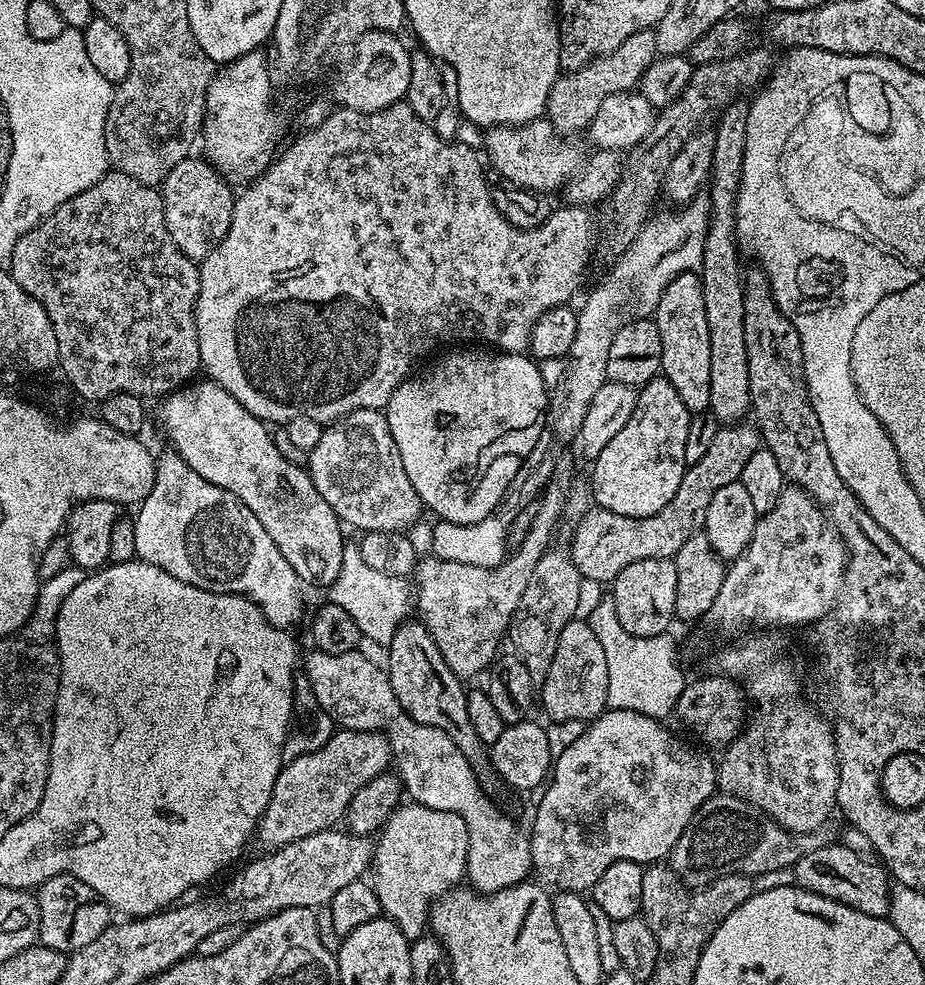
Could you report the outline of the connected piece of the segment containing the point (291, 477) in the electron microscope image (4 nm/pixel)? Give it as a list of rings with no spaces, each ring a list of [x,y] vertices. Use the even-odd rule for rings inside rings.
[[[211,382],[204,384],[189,383],[187,386],[170,392],[163,399],[160,420],[168,436],[170,448],[179,454],[197,474],[202,474],[206,482],[222,486],[230,494],[234,494],[252,511],[254,518],[262,522],[266,534],[274,538],[274,546],[282,550],[282,558],[290,562],[294,574],[305,585],[313,584],[320,590],[326,590],[338,578],[338,570],[342,570],[342,550],[346,538],[340,534],[342,521],[336,517],[334,510],[326,506],[326,498],[318,494],[314,482],[307,471],[298,465],[292,465],[282,458],[278,452],[273,433],[269,425],[259,420],[242,402],[238,402],[222,386]]]

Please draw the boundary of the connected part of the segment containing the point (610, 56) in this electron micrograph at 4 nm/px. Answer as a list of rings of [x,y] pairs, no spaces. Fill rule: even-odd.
[[[647,28],[638,34],[630,34],[626,42],[621,42],[614,46],[614,50],[594,58],[586,66],[565,71],[557,76],[548,95],[547,119],[551,120],[556,131],[561,134],[583,133],[598,114],[602,101],[610,98],[610,94],[633,91],[657,55],[654,31]]]

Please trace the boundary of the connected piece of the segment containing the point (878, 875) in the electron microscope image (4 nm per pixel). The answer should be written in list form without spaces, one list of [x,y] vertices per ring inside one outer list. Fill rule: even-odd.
[[[826,842],[818,850],[810,850],[794,865],[795,887],[804,888],[839,904],[862,910],[862,914],[887,917],[893,885],[883,863],[866,862],[839,842]]]

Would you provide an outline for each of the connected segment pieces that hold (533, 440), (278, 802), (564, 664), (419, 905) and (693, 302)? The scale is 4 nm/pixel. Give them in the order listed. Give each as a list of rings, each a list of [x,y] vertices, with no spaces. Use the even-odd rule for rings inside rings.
[[[476,346],[465,348],[465,352],[445,351],[445,356],[424,377],[409,375],[396,387],[386,409],[390,434],[400,451],[406,478],[410,478],[421,505],[427,511],[429,508],[433,517],[455,524],[482,522],[496,510],[510,482],[514,482],[514,474],[534,450],[548,410],[541,365],[531,355],[481,350]]]
[[[349,728],[333,731],[322,750],[314,750],[314,754],[302,754],[302,758],[294,758],[294,762],[281,767],[270,794],[270,802],[266,802],[266,810],[256,825],[255,839],[260,839],[265,849],[275,850],[290,842],[298,842],[298,838],[310,838],[310,834],[335,829],[339,825],[336,823],[345,819],[350,798],[354,798],[354,794],[358,794],[358,790],[362,790],[370,778],[389,771],[392,763],[392,746],[384,732],[355,732]]]
[[[574,618],[562,630],[562,634],[558,637],[558,650],[554,650],[554,662],[550,662],[550,670],[546,673],[543,684],[538,688],[538,704],[544,707],[544,712],[552,720],[584,720],[583,722],[591,722],[601,715],[608,708],[608,675],[606,674],[606,653],[602,651],[602,642],[598,642],[598,634],[594,634],[594,630],[590,630],[587,619]]]
[[[406,802],[388,816],[376,841],[372,885],[378,894],[380,907],[389,919],[395,921],[408,941],[417,940],[425,933],[432,904],[457,887],[465,877],[469,844],[466,824],[456,813],[442,812]]]
[[[683,272],[682,275],[674,277],[654,309],[654,319],[658,326],[658,335],[662,338],[660,371],[663,379],[668,380],[670,386],[674,386],[678,398],[682,398],[682,406],[686,406],[689,413],[709,411],[710,330],[706,326],[706,302],[702,302],[702,282],[696,272]]]

